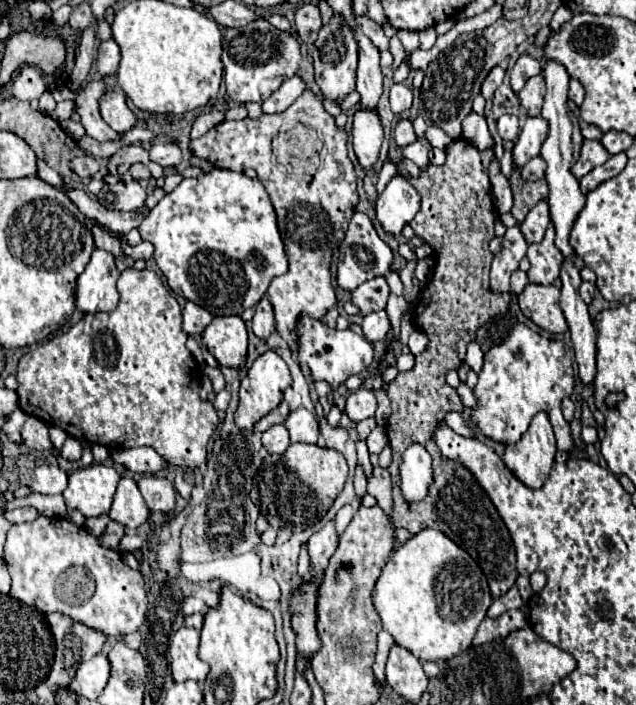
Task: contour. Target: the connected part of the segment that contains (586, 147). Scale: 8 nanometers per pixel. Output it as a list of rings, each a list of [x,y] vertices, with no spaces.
[[[583,140],[579,158],[577,158],[577,162],[573,164],[573,168],[571,168],[571,174],[573,174],[575,178],[581,178],[581,176],[585,176],[587,172],[591,172],[595,166],[603,164],[609,156],[611,156],[611,154],[605,150],[605,146],[603,146],[599,140]]]

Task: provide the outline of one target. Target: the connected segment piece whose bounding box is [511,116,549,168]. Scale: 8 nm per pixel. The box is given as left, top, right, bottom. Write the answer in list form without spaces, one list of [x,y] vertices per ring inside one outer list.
[[[541,116],[525,120],[523,130],[521,130],[521,134],[511,150],[515,168],[523,168],[525,162],[539,156],[539,150],[541,150],[541,144],[545,142],[547,132],[549,132],[549,124]]]

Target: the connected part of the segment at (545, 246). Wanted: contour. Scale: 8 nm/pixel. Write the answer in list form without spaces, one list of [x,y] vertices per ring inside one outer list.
[[[553,224],[547,228],[543,242],[531,244],[527,248],[527,258],[531,262],[531,268],[527,270],[529,282],[533,284],[553,284],[555,278],[559,278],[563,254],[555,246],[555,228]]]

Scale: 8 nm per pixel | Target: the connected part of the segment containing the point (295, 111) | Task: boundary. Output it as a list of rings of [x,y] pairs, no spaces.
[[[305,90],[285,112],[263,114],[257,120],[225,120],[205,136],[191,140],[189,150],[217,168],[235,172],[253,168],[269,192],[285,242],[289,272],[277,276],[267,294],[275,310],[275,328],[295,352],[299,316],[307,314],[321,320],[337,302],[329,272],[331,254],[343,242],[357,206],[357,176],[347,156],[347,132],[335,126],[335,118],[325,112],[321,98]]]

